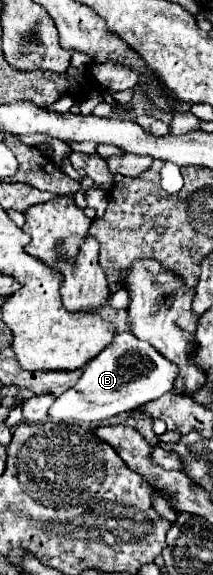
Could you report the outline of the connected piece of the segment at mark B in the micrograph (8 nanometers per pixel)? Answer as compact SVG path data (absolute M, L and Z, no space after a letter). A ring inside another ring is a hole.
M131 332L115 334L113 344L99 352L89 364L85 364L81 380L67 392L63 392L55 404L49 408L53 422L79 420L79 422L99 422L121 412L131 412L141 408L151 400L157 400L165 392L173 390L173 380L177 376L177 366L169 360L153 360L153 350L143 348L145 342L137 340Z

